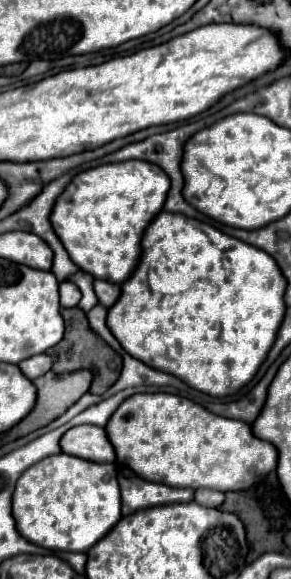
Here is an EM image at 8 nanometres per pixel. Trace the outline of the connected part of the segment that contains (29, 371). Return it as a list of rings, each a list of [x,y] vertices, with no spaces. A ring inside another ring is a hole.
[[[38,354],[38,356],[32,356],[32,358],[26,358],[18,364],[18,368],[22,370],[22,374],[26,374],[26,378],[34,380],[42,374],[46,374],[50,368],[52,368],[52,362],[54,362],[54,356],[46,356],[46,354]]]

